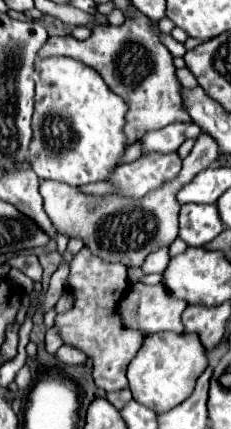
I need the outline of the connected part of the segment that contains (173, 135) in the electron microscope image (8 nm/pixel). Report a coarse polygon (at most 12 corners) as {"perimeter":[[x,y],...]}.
{"perimeter":[[171,124],[141,138],[143,156],[171,154],[187,138],[197,138],[197,124]]}

